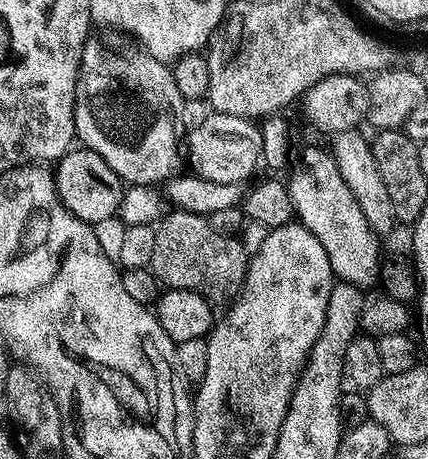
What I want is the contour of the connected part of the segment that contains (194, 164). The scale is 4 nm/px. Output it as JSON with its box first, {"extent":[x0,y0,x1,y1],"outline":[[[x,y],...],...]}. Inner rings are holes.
{"extent":[185,111,263,185],"outline":[[[214,111],[208,112],[208,114],[208,117],[200,125],[193,126],[191,134],[188,137],[186,134],[185,137],[185,161],[190,172],[201,179],[213,179],[213,183],[237,183],[243,185],[250,182],[252,180],[251,172],[257,167],[260,168],[263,155],[259,125],[249,117],[225,115]]]}

